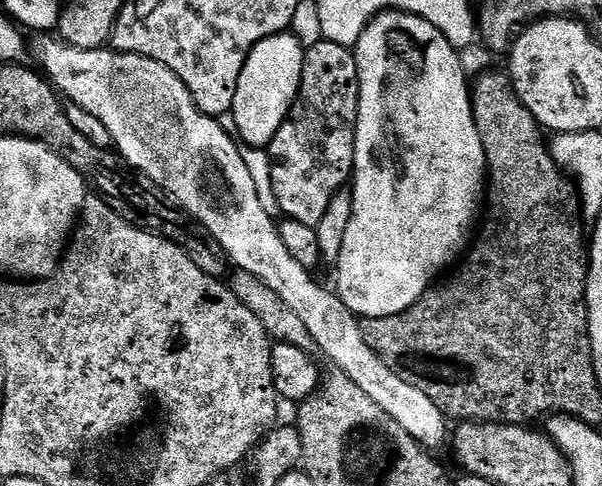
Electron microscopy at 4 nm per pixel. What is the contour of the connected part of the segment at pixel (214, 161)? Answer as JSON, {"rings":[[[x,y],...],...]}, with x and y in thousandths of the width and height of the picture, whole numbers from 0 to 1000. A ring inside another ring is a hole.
{"rings":[[[90,72],[65,76],[70,78],[63,84],[63,109],[76,132],[73,150],[83,173],[115,214],[140,220],[140,228],[159,237],[159,245],[166,245],[166,253],[186,270],[189,307],[221,348],[246,360],[246,368],[259,374],[286,407],[294,428],[321,449],[344,481],[349,477],[362,494],[360,510],[377,531],[382,527],[395,553],[425,566],[425,574],[439,574],[439,582],[445,582],[445,591],[452,591],[452,599],[458,599],[458,607],[465,607],[465,615],[472,615],[472,623],[478,623],[478,632],[498,648],[505,673],[512,673],[518,698],[525,698],[528,726],[542,733],[553,757],[571,763],[571,772],[578,772],[578,780],[585,780],[585,788],[591,788],[591,796],[613,813],[643,854],[651,854],[651,862],[658,862],[658,870],[664,870],[664,879],[671,879],[688,907],[706,916],[714,928],[728,928],[721,924],[731,922],[739,907],[743,914],[741,852],[724,837],[724,829],[718,829],[718,821],[711,821],[711,813],[704,813],[704,805],[691,805],[684,788],[671,788],[671,780],[664,780],[651,755],[636,747],[631,730],[611,714],[596,654],[563,615],[560,601],[548,597],[547,603],[532,580],[522,578],[523,564],[517,556],[485,533],[465,494],[457,449],[439,434],[432,401],[425,401],[425,377],[405,337],[397,292],[379,280],[367,247],[334,233],[309,173],[286,144],[272,138],[272,130],[259,130],[259,121],[224,109],[198,109],[183,97],[128,101]]]}

